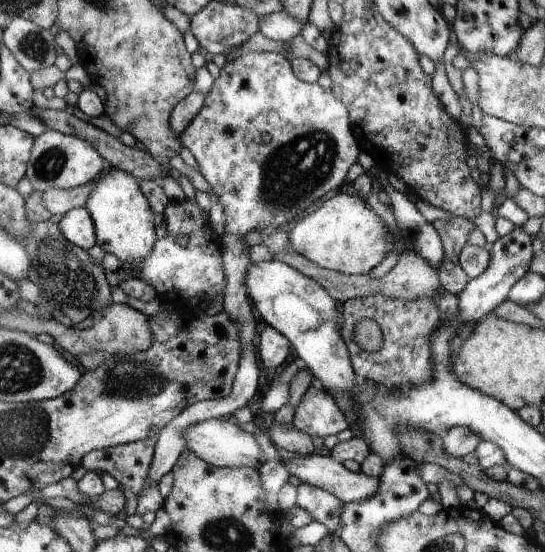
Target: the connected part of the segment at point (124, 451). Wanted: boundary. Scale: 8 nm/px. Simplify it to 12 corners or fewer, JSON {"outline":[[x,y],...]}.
{"outline":[[151,438],[91,451],[87,470],[138,496],[151,483]]}

